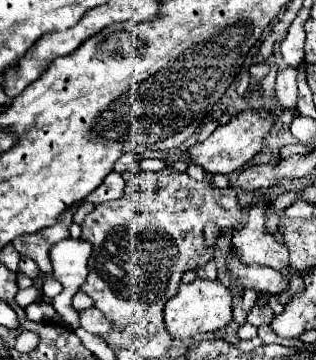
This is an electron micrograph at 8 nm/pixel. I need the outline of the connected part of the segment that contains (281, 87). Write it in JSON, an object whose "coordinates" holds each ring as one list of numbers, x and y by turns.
{"coordinates":[[287,67,287,69,281,69,277,73,277,87,275,87,275,93,277,93,277,99,281,103,283,109,293,109,295,107,295,101,297,101,297,83,295,83,295,69]]}

